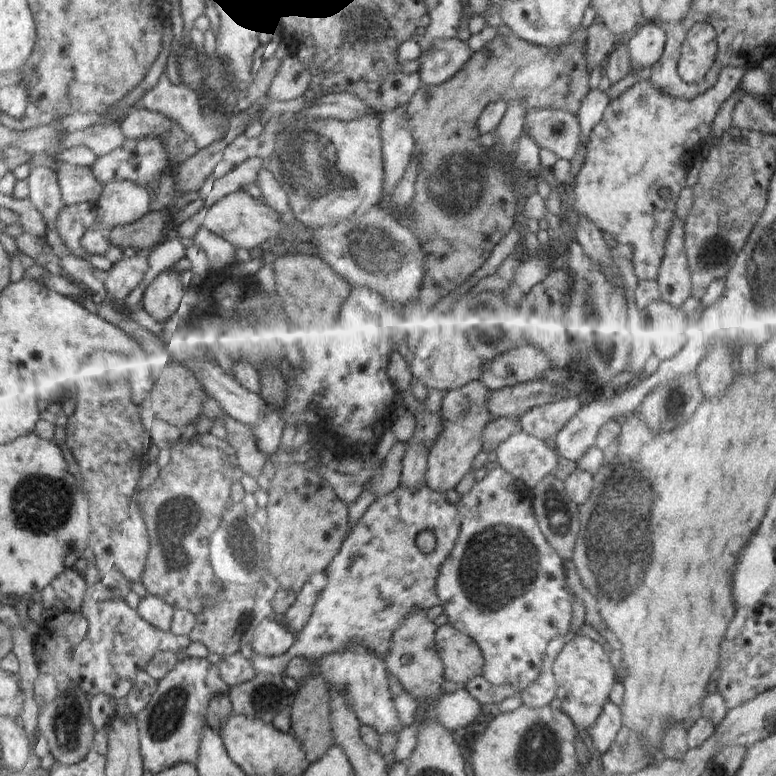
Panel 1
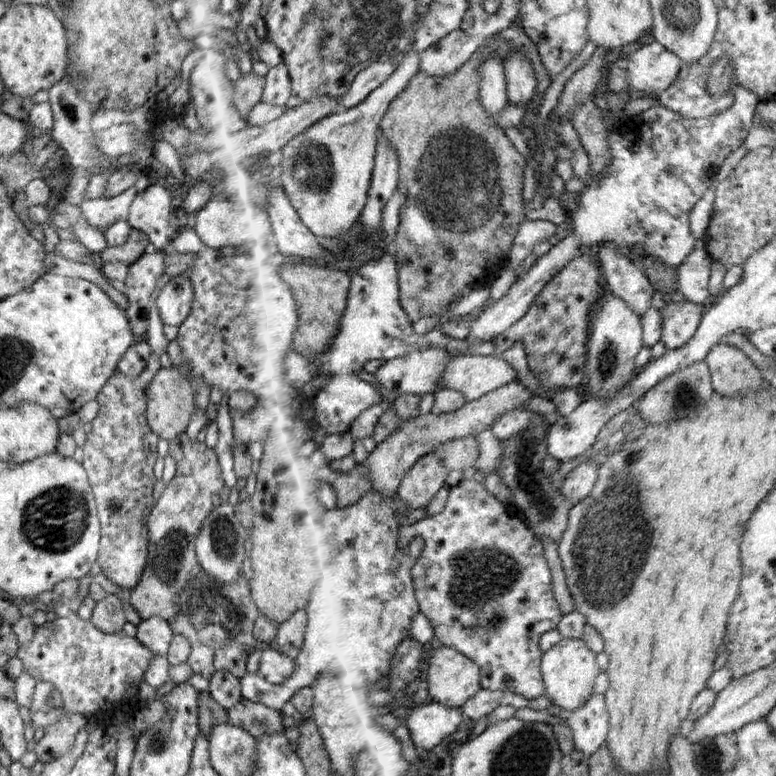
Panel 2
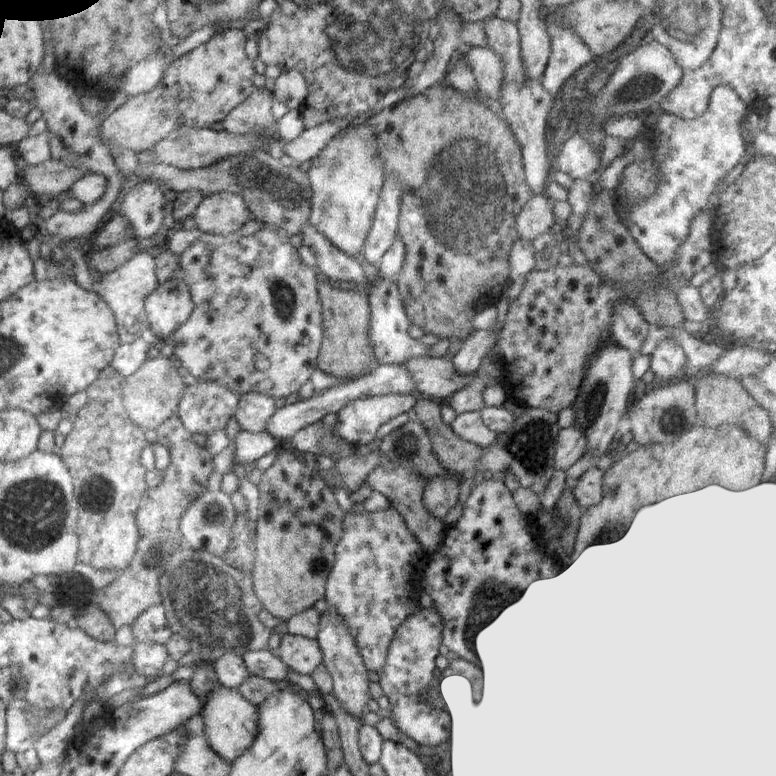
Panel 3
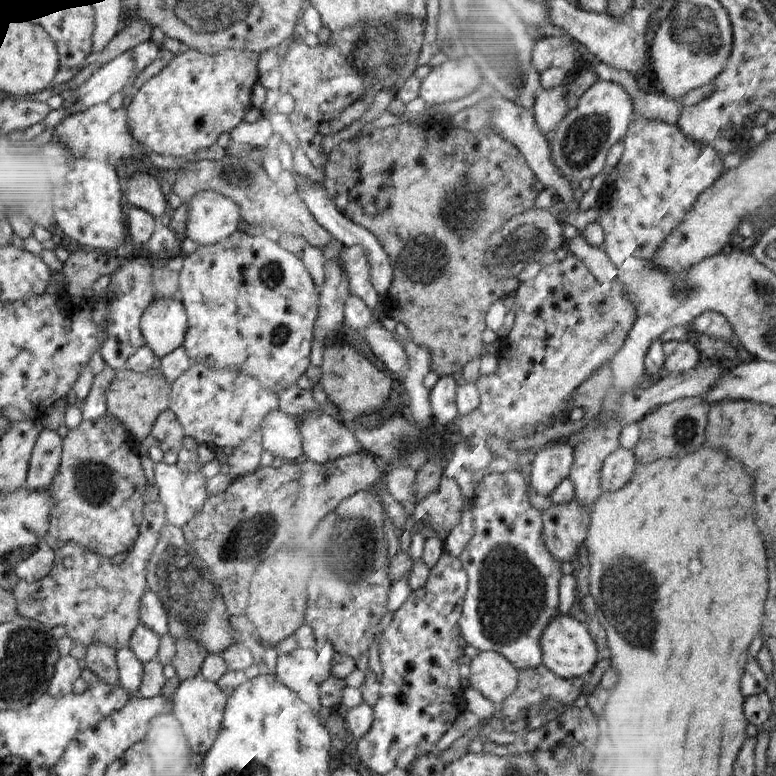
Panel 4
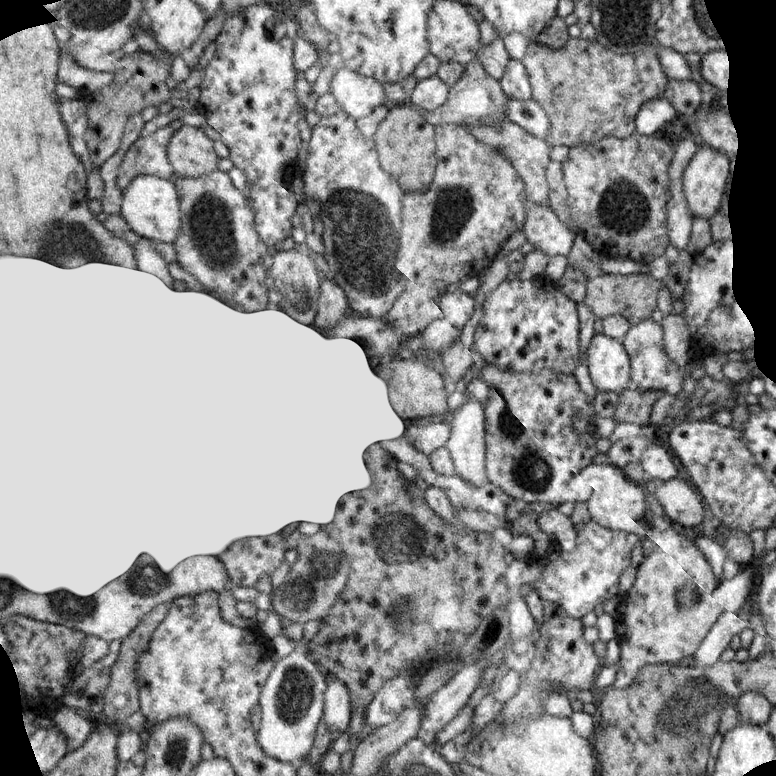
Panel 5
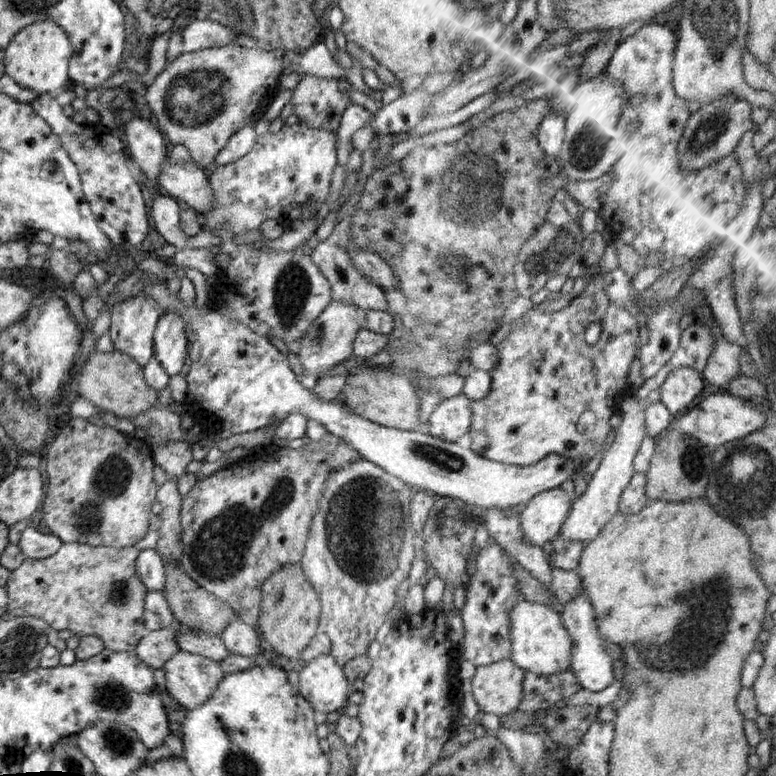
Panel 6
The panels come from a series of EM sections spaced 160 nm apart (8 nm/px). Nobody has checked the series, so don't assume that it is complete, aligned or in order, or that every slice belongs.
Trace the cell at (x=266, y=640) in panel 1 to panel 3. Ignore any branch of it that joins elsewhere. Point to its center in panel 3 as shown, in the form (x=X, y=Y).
(x=301, y=655)

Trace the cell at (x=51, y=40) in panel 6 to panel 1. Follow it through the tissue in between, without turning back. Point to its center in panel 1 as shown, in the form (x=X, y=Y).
(x=0, y=20)

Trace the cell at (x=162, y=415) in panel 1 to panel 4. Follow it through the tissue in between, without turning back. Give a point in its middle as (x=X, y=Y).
(x=135, y=399)

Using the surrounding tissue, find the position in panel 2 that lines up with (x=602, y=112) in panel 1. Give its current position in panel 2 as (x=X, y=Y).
(x=608, y=118)

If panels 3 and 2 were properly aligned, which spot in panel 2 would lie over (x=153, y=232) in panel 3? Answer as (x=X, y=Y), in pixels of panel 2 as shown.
(x=159, y=234)

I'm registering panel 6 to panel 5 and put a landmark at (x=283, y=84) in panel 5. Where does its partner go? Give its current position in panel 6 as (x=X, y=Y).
(x=378, y=711)

